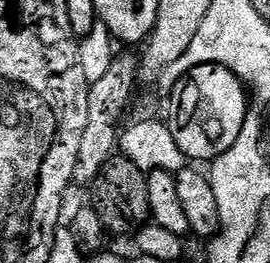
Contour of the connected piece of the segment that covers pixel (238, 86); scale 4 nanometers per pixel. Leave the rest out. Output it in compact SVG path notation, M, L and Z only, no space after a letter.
M196 65L186 73L170 94L174 143L178 143L185 158L211 163L234 147L248 113L250 93L238 75L224 66Z

